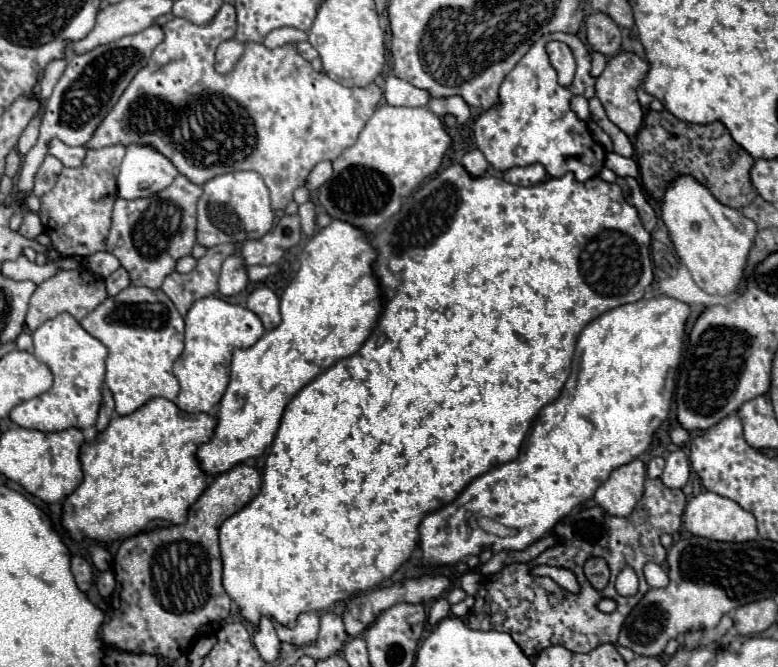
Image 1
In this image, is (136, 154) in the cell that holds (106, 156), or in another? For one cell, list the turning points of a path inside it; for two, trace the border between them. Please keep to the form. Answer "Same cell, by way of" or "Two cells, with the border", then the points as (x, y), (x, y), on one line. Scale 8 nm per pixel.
Two cells, with the border (118, 196), (117, 175), (119, 174), (120, 164), (122, 163), (123, 157), (126, 153), (126, 146)

